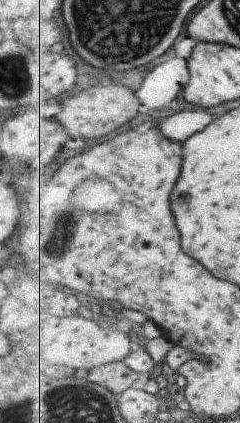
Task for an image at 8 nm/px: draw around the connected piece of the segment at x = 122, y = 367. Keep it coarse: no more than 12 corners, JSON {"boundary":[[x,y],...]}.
{"boundary":[[124,362],[97,367],[87,378],[118,395],[137,380]]}

